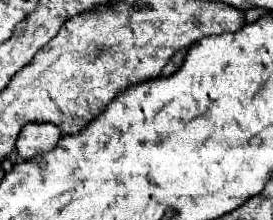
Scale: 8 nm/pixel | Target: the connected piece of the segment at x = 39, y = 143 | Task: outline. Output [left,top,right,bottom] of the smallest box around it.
[17,124,61,160]

